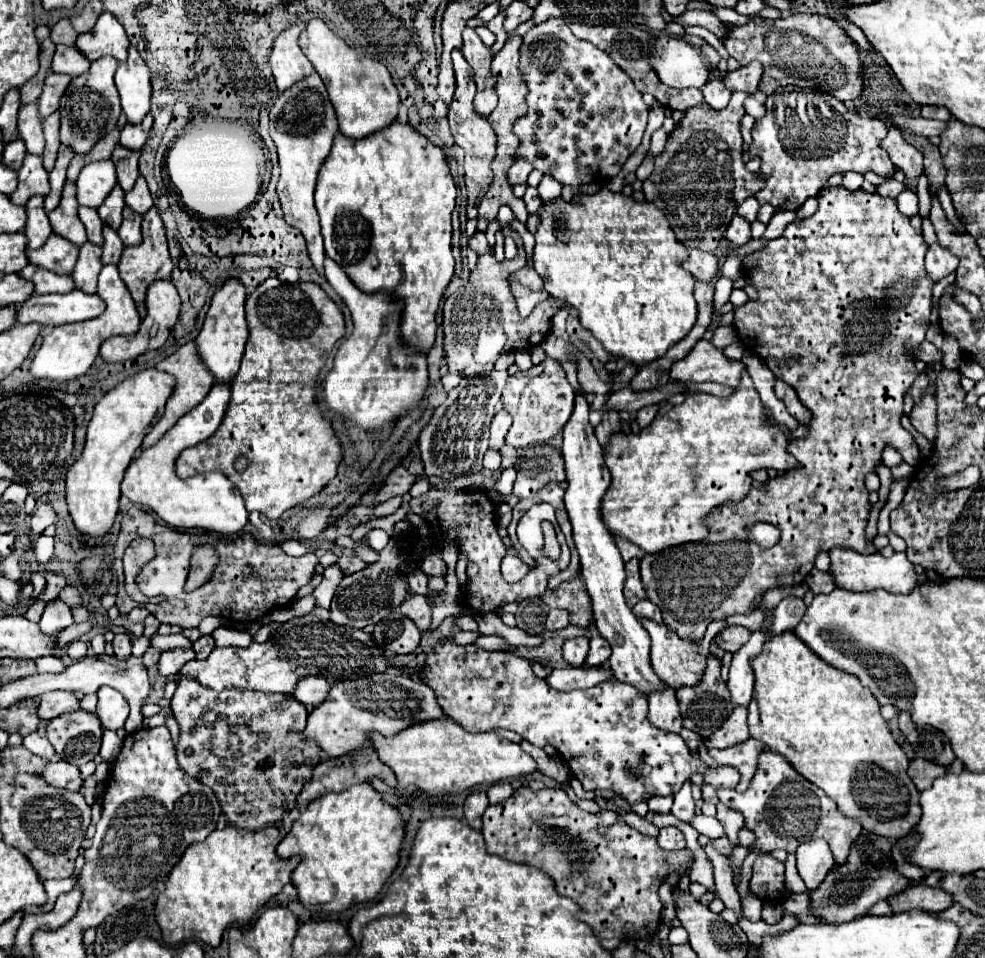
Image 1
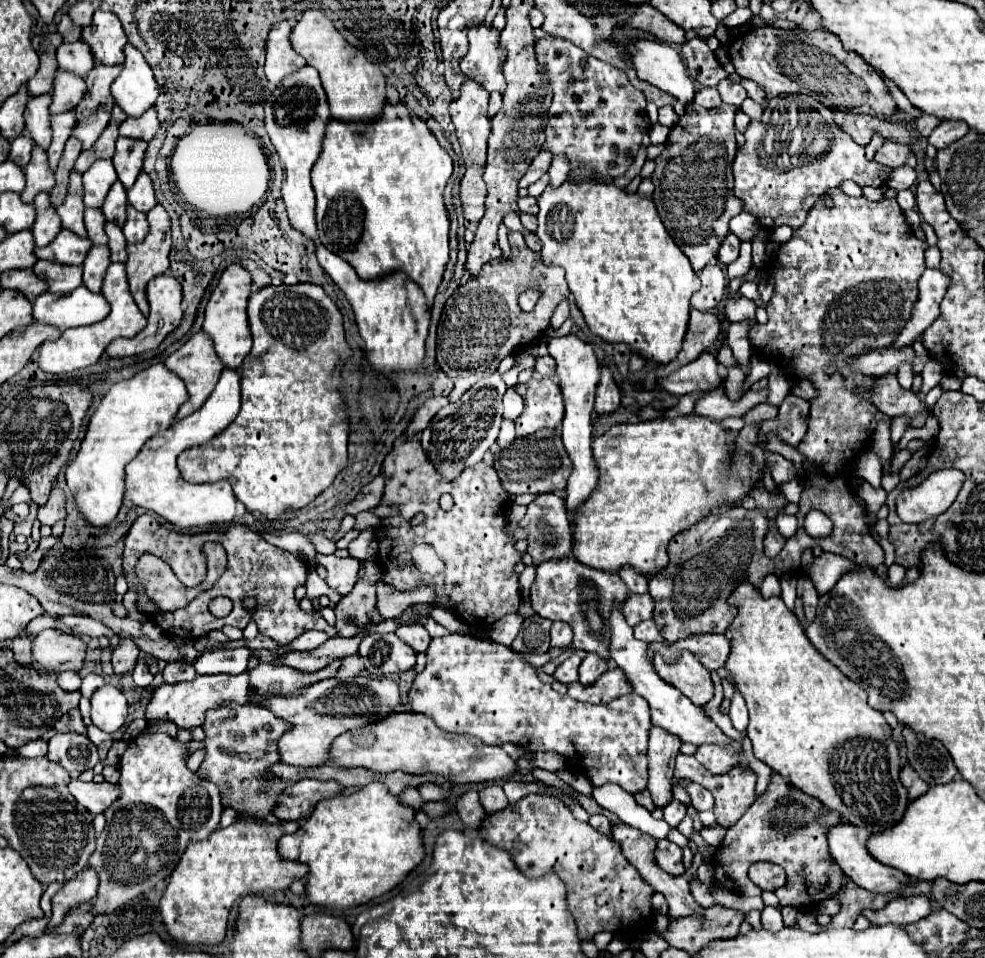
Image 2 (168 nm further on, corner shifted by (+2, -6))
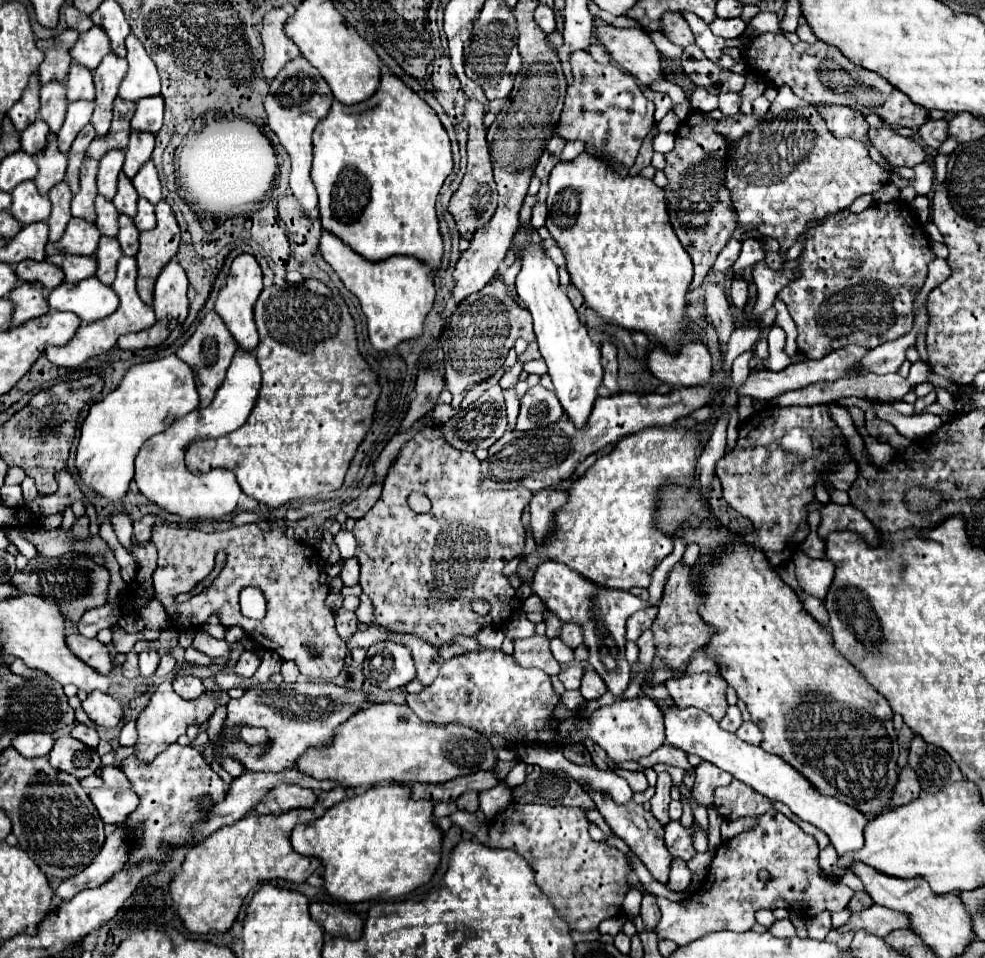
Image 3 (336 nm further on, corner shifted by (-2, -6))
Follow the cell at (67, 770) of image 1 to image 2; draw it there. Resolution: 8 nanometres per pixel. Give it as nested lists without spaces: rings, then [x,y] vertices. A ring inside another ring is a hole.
[[[70,779],[68,781],[68,791],[74,795],[74,799],[84,805],[90,813],[98,815],[104,809],[108,809],[108,805],[120,797],[116,785],[104,781],[104,783],[84,783],[80,779]]]

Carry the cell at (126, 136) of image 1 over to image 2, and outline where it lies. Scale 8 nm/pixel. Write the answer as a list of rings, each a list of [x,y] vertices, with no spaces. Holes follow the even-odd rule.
[[[148,109],[148,111],[142,113],[138,119],[128,117],[128,119],[120,125],[120,135],[122,135],[122,137],[140,139],[140,141],[150,141],[156,131],[158,131],[158,117],[156,117],[156,111],[154,111],[154,109]]]

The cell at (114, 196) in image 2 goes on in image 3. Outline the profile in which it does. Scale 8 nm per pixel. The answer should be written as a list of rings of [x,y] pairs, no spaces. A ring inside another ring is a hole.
[[[120,173],[120,177],[118,177],[118,193],[112,199],[112,203],[116,205],[116,209],[120,213],[124,213],[128,217],[134,217],[136,215],[136,201],[138,201],[138,193],[136,193],[132,181],[124,173]]]

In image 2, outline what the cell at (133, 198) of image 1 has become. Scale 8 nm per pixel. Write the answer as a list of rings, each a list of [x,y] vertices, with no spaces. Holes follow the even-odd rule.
[[[140,173],[134,187],[128,189],[128,203],[142,213],[148,213],[154,205],[156,205],[156,197],[154,197],[154,187],[152,181],[146,173]]]

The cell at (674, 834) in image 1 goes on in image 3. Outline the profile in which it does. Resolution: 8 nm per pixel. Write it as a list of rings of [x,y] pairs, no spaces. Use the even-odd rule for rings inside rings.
[[[674,859],[672,865],[670,865],[670,879],[668,879],[666,887],[670,891],[686,891],[688,885],[690,885],[690,877],[692,877],[692,873],[686,867],[686,863]]]

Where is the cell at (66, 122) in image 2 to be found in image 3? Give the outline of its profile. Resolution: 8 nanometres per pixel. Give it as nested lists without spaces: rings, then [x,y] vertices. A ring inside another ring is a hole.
[[[74,101],[68,105],[64,125],[58,131],[58,147],[62,153],[68,153],[78,131],[90,123],[92,111],[94,111],[94,101]]]

